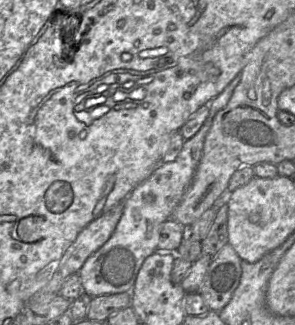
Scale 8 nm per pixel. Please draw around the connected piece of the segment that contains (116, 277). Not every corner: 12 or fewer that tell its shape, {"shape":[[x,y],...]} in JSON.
{"shape":[[215,114],[123,202],[108,241],[79,271],[91,297],[131,292],[188,189]]}

